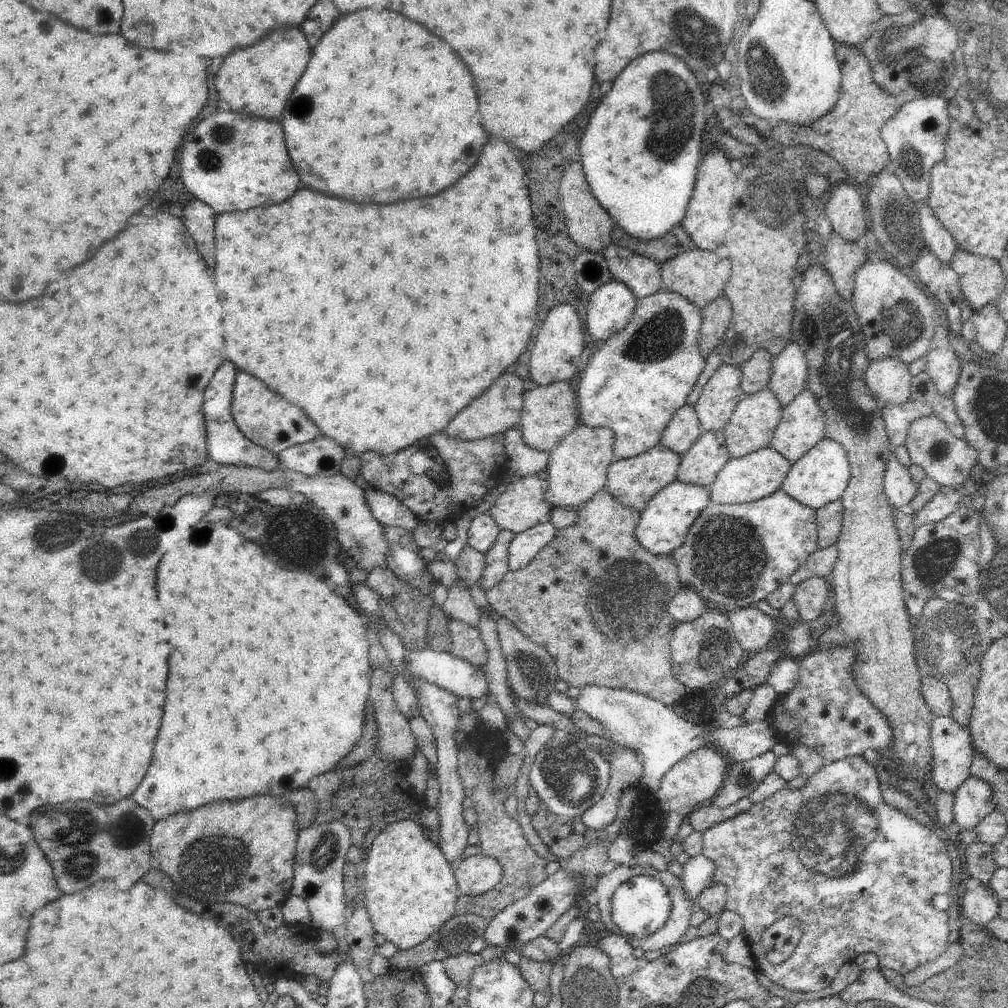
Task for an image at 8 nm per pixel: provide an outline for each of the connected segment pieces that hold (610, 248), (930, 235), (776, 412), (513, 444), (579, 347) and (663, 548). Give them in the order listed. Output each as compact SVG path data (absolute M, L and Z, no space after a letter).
M612 242L602 252L614 279L629 286L638 299L656 294L661 286L661 263Z
M928 202L918 207L924 249L933 253L940 263L950 265L954 253L959 249L957 240L942 226L939 218L928 206Z
M768 387L757 393L747 395L745 399L742 399L734 409L726 426L721 430L731 458L745 457L764 447L770 447L774 431L782 415L782 403L778 400L777 394Z
M514 427L504 433L504 444L508 457L508 472L516 479L538 475L547 470L550 454L529 449L523 441L520 427Z
M570 304L558 306L548 314L536 337L537 340L534 341L535 346L531 350L528 364L530 378L534 384L545 387L551 383L570 381L575 377L580 354L585 349L583 325L583 319L578 317L577 310L574 310Z
M678 479L659 490L641 512L635 530L638 542L652 554L672 556L683 545L691 524L710 506L710 491L711 487L686 484Z

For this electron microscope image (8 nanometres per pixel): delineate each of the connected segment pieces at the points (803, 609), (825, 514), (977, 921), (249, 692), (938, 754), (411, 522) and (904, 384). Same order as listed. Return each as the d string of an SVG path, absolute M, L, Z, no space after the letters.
M810 577L796 587L793 599L799 608L800 621L810 623L830 607L832 591L828 587L828 583L831 583L828 577Z
M841 499L817 510L817 548L823 549L837 542L843 523L844 507Z
M981 882L972 890L961 889L957 895L961 901L963 919L971 920L979 928L987 926L999 913L1000 900L988 884Z
M202 519L186 530L184 536L164 553L158 566L158 600L162 604L162 610L166 612L166 628L170 630L174 646L188 648L176 648L170 656L168 698L158 742L140 786L131 794L134 802L149 810L155 821L170 815L195 811L216 800L236 801L254 795L287 798L290 793L306 788L314 777L338 768L339 762L352 752L363 733L364 707L369 700L372 673L368 663L371 629L367 622L354 612L355 608L346 604L342 596L338 598L336 592L328 590L322 580L306 572L276 568L272 562L264 560L264 552L258 544L246 542L246 538L242 536L228 521L211 523Z
M950 715L936 717L931 726L931 760L930 784L932 793L954 793L958 787L970 777L970 766L974 759L975 748L971 743L971 734L968 728L960 726Z
M369 486L365 491L372 516L385 527L402 527L413 531L419 523L418 517L395 496Z
M897 358L871 361L865 374L870 392L883 406L901 405L911 398L911 380L908 365Z

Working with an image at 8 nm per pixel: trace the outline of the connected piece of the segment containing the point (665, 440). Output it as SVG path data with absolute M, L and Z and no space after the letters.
M686 404L670 419L662 433L660 443L682 456L703 433L695 407Z

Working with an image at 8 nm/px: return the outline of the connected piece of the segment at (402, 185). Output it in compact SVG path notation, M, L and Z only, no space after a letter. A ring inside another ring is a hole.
M368 8L368 10L360 10L356 14L340 18L334 24L334 28L318 42L318 46L312 52L306 72L302 74L298 86L294 88L292 96L286 101L286 110L282 114L282 122L279 123L284 128L286 146L288 146L292 164L304 186L310 186L312 190L324 192L328 196L340 196L340 198L360 202L360 204L392 204L400 200L440 194L444 188L450 188L454 182L458 182L458 178L462 178L468 170L472 170L472 166L478 162L482 154L484 144L488 142L488 134L484 132L480 124L476 98L478 98L478 92L476 92L474 78L450 44L442 42L440 38L432 36L424 26L400 14L394 14L388 10L378 12L378 10Z

